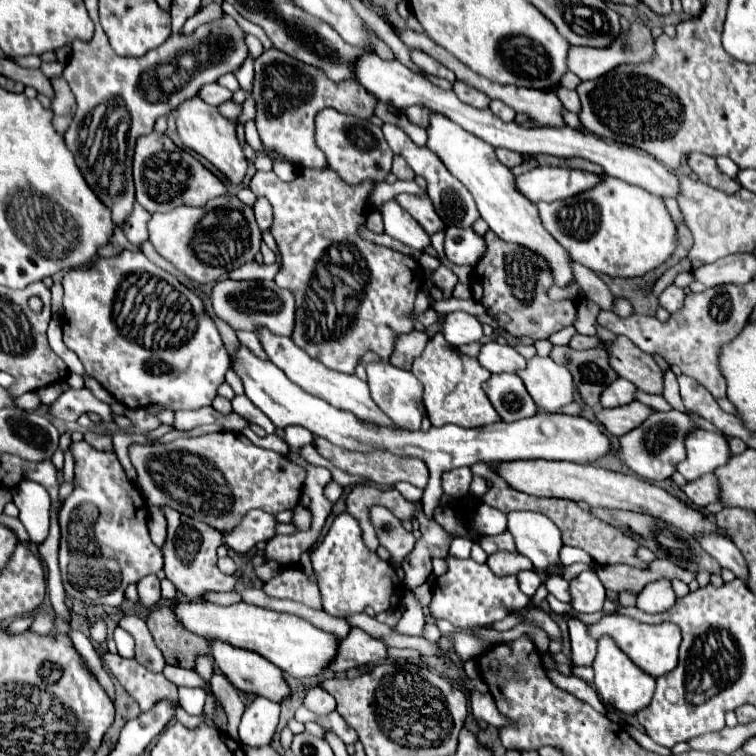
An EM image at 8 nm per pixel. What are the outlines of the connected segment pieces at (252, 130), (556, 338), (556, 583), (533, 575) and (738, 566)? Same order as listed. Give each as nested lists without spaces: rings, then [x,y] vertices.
[[[254,120],[245,123],[245,139],[255,151],[263,149],[263,144],[259,138]]]
[[[567,326],[567,328],[563,328],[563,330],[559,330],[559,332],[555,332],[555,334],[551,334],[549,336],[549,342],[555,346],[555,344],[567,344],[569,340],[571,340],[571,336],[575,334],[575,328],[573,326]]]
[[[547,576],[545,578],[545,586],[549,590],[549,594],[553,594],[557,600],[569,604],[571,596],[569,596],[569,582],[559,578],[559,576]]]
[[[525,570],[525,572],[521,572],[521,574],[517,576],[517,580],[519,580],[519,588],[521,588],[523,594],[527,594],[529,598],[533,598],[533,594],[537,592],[537,588],[539,588],[539,584],[541,584],[541,578],[539,578],[539,574],[537,574],[535,570]]]
[[[709,534],[709,536],[701,536],[699,544],[703,546],[703,550],[707,550],[721,564],[721,568],[731,570],[735,574],[735,578],[739,578],[739,580],[743,580],[747,584],[749,570],[747,570],[745,558],[741,556],[739,548],[731,540]]]

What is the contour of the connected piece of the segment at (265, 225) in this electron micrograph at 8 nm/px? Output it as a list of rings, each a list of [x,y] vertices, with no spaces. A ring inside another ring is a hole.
[[[258,198],[253,209],[256,222],[263,233],[271,227],[273,221],[273,211],[271,205],[266,198]]]

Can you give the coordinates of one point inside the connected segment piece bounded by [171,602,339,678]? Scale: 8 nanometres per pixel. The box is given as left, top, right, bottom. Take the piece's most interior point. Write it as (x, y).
(300, 649)

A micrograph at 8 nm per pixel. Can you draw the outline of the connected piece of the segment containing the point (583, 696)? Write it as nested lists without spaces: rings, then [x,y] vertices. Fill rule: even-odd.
[[[545,668],[545,670],[547,670],[547,678],[551,678],[551,682],[555,682],[555,686],[559,686],[561,690],[571,692],[575,698],[579,698],[581,702],[587,702],[587,704],[593,706],[597,712],[601,712],[601,714],[605,712],[605,706],[603,706],[603,702],[599,700],[597,692],[595,692],[585,680],[563,676],[563,674],[559,674],[559,672],[553,670],[553,668]]]

